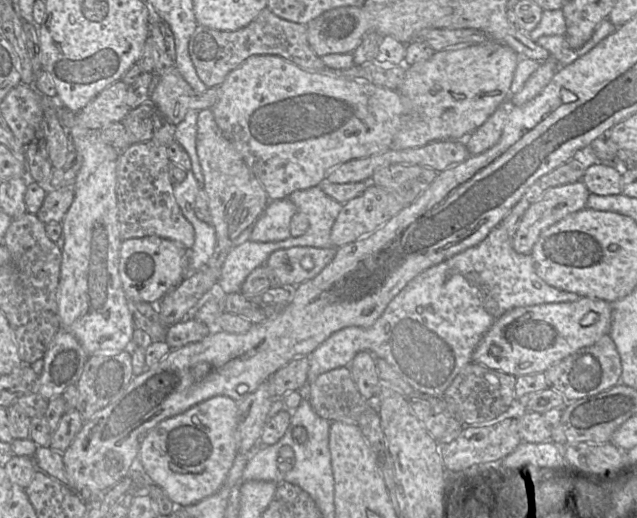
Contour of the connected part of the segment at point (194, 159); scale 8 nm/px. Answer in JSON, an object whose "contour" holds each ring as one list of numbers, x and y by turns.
{"contour":[[191,109,184,119,173,127,174,139,183,146,191,160,191,170,203,187,204,175,196,151,197,118,200,110]]}

